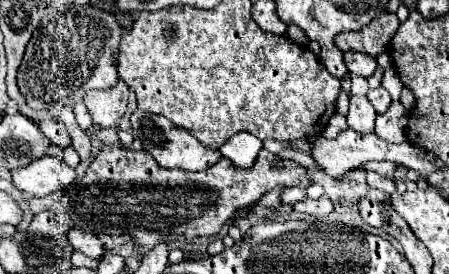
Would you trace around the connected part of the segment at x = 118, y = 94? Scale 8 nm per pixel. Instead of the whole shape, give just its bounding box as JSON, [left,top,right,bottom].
[84,78,128,128]

